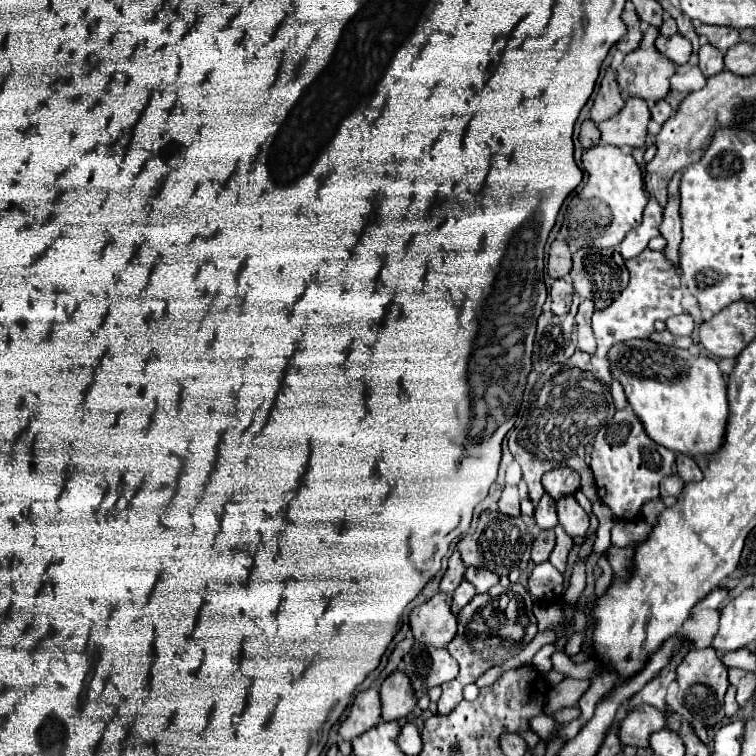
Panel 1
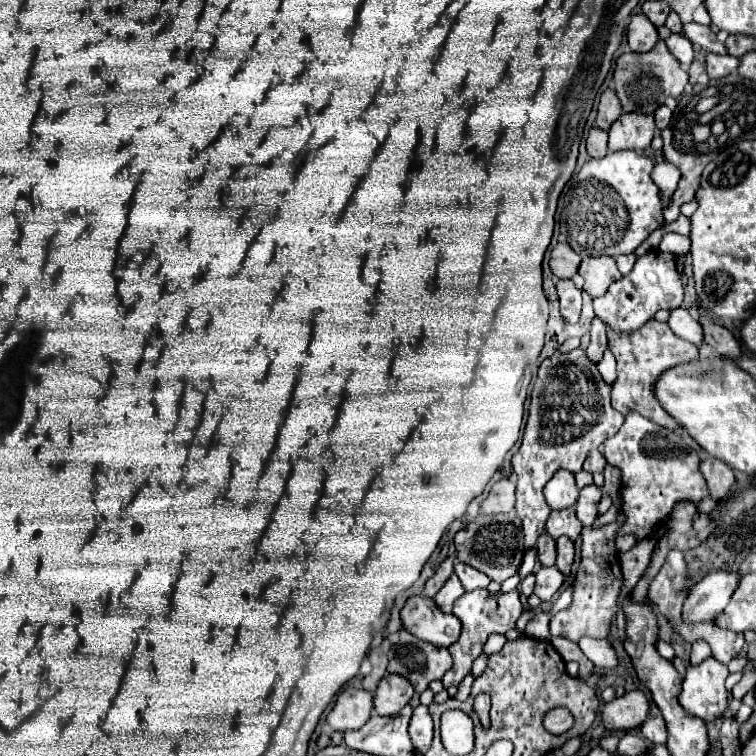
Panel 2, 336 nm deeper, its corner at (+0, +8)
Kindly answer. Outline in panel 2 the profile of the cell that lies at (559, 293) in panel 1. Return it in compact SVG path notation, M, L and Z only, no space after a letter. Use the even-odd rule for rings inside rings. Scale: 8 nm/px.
M559 280L557 294L559 294L559 304L561 304L561 316L569 324L575 324L581 314L581 290L575 286L573 280Z

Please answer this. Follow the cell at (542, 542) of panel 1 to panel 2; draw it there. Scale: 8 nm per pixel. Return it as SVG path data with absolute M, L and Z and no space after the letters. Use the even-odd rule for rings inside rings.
M541 532L539 540L537 540L537 558L543 566L553 566L555 564L555 540L547 534L547 532Z

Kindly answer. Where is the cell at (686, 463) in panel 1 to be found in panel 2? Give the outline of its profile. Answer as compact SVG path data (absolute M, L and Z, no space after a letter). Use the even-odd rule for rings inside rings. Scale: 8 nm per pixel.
M705 456L699 464L699 470L701 470L701 474L707 482L707 490L709 490L709 496L713 500L719 500L719 498L727 496L727 492L735 484L733 470L725 462L721 462L713 456Z

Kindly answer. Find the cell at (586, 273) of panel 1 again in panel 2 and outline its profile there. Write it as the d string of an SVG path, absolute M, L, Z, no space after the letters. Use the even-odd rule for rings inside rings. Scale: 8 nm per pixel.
M587 256L587 258L583 258L583 262L579 266L579 274L585 280L583 290L591 298L603 296L613 282L623 278L623 274L617 270L617 264L611 256L597 256L597 258Z

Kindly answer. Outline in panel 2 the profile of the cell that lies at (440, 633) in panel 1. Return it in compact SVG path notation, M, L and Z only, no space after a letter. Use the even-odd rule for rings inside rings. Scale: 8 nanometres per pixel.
M411 596L401 610L401 620L405 630L435 646L451 646L461 634L459 618L441 612L427 596Z

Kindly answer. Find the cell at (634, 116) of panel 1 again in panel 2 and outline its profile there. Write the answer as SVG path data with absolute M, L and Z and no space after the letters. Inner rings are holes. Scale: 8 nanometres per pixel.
M629 112L615 120L609 128L609 150L645 150L655 134L655 122L651 114Z

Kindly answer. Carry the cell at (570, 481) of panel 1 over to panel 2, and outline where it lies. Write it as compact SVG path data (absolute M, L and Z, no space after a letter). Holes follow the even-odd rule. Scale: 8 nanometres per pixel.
M567 470L555 472L555 476L545 484L545 498L553 510L571 508L577 502L577 496L579 490L575 484L575 476Z

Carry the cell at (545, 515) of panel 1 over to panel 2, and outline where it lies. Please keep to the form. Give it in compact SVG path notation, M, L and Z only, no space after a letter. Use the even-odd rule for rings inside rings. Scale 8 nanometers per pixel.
M565 508L565 510L553 510L547 524L545 524L545 530L557 540L559 536L569 536L571 540L575 540L581 532L581 524L575 516L575 510L573 508Z

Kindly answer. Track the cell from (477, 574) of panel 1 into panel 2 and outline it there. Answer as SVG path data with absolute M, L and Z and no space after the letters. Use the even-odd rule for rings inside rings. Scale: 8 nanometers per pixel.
M463 562L455 564L455 574L459 576L459 580L461 580L461 584L463 584L463 588L467 592L489 586L489 580L487 580L487 576L483 576L483 572L479 572L477 568L471 568L471 566L463 564Z

